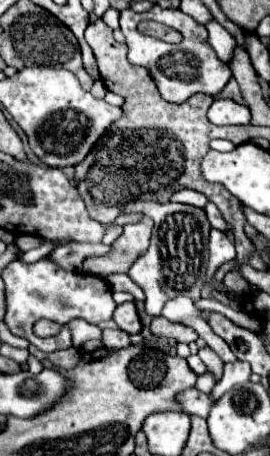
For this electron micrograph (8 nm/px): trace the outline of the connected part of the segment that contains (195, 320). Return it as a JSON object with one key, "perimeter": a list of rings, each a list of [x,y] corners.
{"perimeter":[[[177,296],[177,298],[169,300],[169,302],[165,304],[165,308],[163,308],[163,316],[165,316],[167,320],[171,320],[171,322],[181,322],[181,324],[185,324],[185,326],[195,328],[197,334],[207,342],[209,348],[213,348],[213,350],[219,354],[219,358],[221,358],[223,362],[235,362],[237,356],[229,350],[227,342],[225,342],[223,338],[219,338],[219,336],[211,330],[211,326],[209,326],[199,314],[201,314],[201,312],[197,310],[197,306],[195,306],[189,298],[185,298],[185,296]]]}

